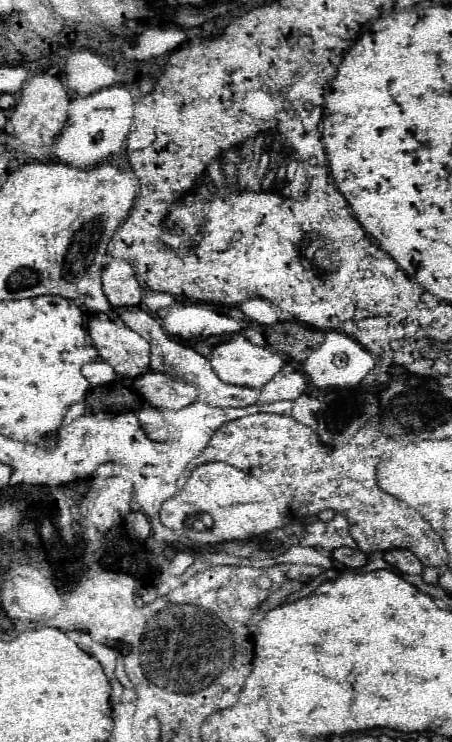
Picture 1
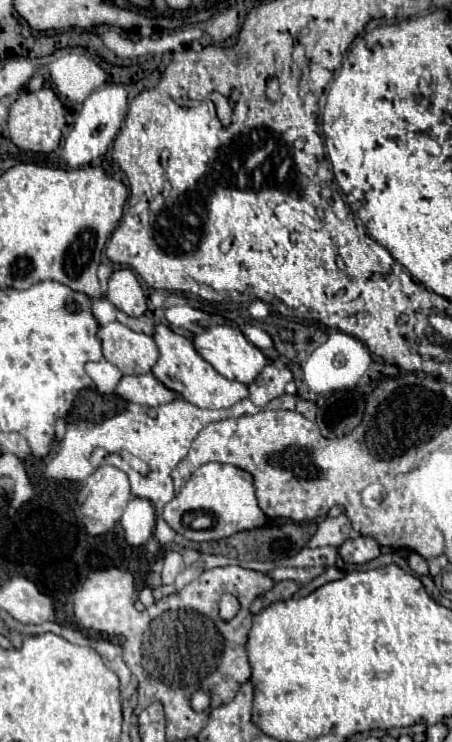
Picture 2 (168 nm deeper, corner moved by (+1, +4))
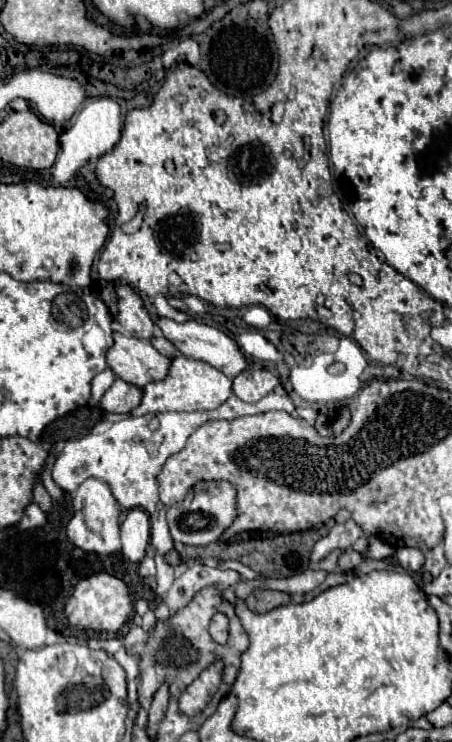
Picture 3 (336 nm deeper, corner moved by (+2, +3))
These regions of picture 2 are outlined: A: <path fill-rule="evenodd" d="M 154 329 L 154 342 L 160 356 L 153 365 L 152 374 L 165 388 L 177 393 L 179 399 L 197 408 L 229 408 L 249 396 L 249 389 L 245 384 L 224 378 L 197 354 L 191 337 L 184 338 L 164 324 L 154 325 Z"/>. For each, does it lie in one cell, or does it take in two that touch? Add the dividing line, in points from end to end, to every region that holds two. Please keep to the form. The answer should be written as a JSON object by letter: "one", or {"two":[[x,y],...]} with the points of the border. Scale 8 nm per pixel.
{"A":"one"}

